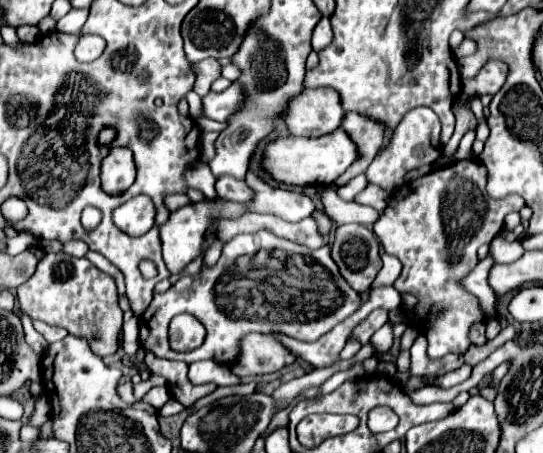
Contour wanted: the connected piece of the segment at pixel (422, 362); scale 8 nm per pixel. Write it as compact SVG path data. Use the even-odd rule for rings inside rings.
M418 336L410 348L410 376L432 376L436 372L432 358L426 354L428 342L424 336Z

